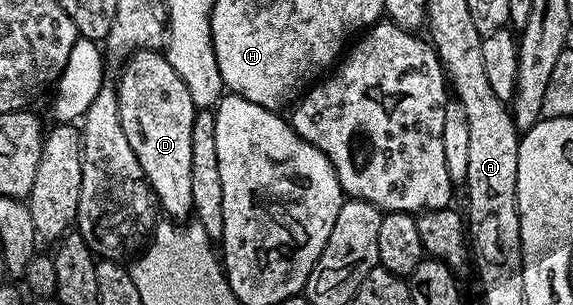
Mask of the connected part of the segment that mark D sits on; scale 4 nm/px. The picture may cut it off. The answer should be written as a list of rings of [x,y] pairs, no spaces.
[[[156,49],[136,50],[120,69],[121,78],[115,81],[115,88],[123,135],[127,135],[127,143],[131,143],[131,151],[135,151],[145,178],[157,196],[160,212],[164,216],[166,213],[169,219],[188,218],[193,211],[191,125],[197,114],[191,95],[183,79],[175,75],[168,56]]]

